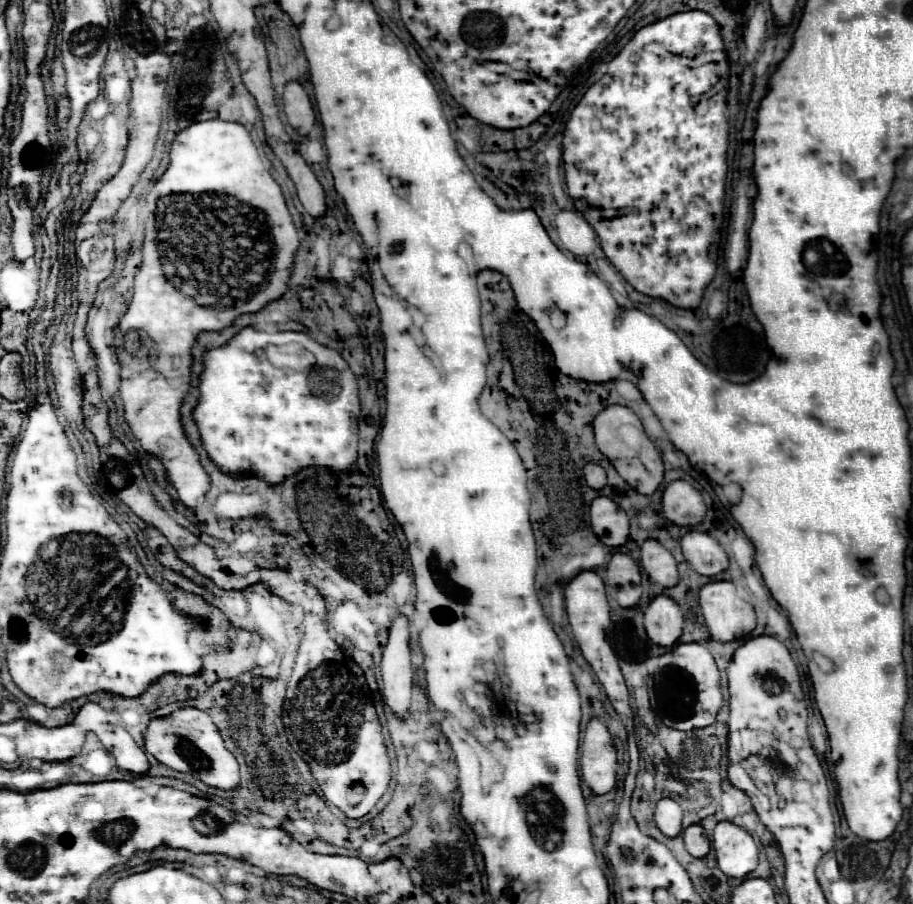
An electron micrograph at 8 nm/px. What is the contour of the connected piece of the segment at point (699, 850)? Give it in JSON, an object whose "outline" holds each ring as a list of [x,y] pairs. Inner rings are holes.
{"outline":[[[691,825],[683,831],[685,847],[693,857],[705,857],[711,849],[711,841],[705,837],[705,829],[701,825]]]}

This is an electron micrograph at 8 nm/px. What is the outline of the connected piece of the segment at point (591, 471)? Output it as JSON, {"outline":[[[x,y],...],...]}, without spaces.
{"outline":[[[587,463],[585,465],[585,481],[589,487],[593,489],[603,489],[605,483],[607,483],[607,475],[605,475],[605,469],[597,463]]]}

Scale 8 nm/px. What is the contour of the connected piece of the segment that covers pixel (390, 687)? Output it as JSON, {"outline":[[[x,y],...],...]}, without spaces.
{"outline":[[[399,613],[389,629],[389,641],[381,661],[383,699],[391,711],[403,717],[411,703],[411,651],[409,651],[409,621]]]}

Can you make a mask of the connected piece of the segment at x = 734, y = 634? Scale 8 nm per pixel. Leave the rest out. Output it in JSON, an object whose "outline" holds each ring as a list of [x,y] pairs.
{"outline":[[[731,581],[707,583],[699,593],[699,603],[709,633],[717,641],[735,641],[755,629],[755,611],[737,595]]]}

